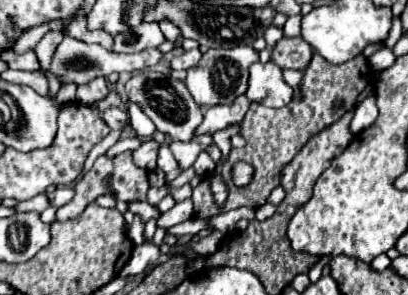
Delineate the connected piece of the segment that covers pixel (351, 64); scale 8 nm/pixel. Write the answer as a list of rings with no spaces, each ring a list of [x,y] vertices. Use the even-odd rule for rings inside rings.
[[[317,52],[313,54],[311,64],[305,68],[303,72],[303,82],[299,86],[299,96],[295,100],[291,100],[289,106],[279,108],[279,110],[265,110],[265,106],[253,102],[241,122],[241,130],[239,134],[245,138],[245,148],[241,150],[231,150],[229,156],[225,158],[225,162],[219,162],[215,166],[215,174],[219,174],[223,178],[223,182],[227,184],[229,196],[227,200],[221,204],[213,202],[211,198],[211,182],[209,178],[203,178],[201,184],[197,188],[193,188],[193,202],[195,202],[195,218],[199,220],[207,220],[215,214],[221,212],[229,212],[241,206],[249,206],[249,208],[259,208],[267,202],[269,192],[279,186],[281,182],[281,170],[285,164],[289,164],[293,160],[293,156],[305,146],[305,142],[315,134],[321,132],[323,128],[331,126],[333,122],[337,122],[337,118],[341,118],[347,110],[353,108],[357,94],[361,94],[361,90],[369,84],[371,80],[371,68],[367,64],[367,58],[363,54],[359,54],[357,58],[341,64],[341,66],[333,66],[331,62],[327,62],[325,58],[321,58]],[[335,102],[343,102],[341,108],[335,108]],[[237,160],[245,160],[249,164],[255,166],[255,176],[251,186],[247,188],[237,188],[231,186],[231,166]]]

